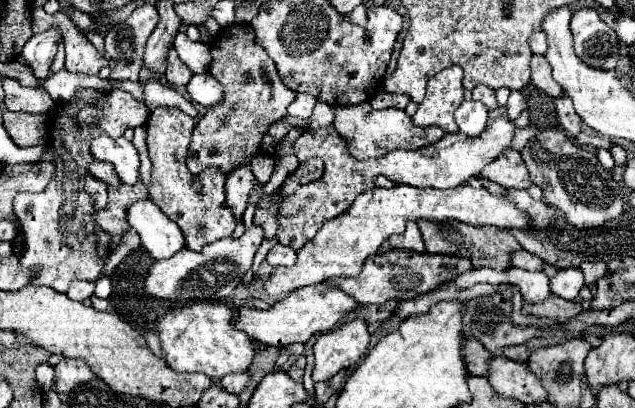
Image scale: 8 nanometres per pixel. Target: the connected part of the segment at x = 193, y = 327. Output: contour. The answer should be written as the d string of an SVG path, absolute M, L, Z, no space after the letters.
M200 301L174 307L174 311L160 317L156 329L166 353L166 363L178 373L204 373L210 379L218 379L220 375L246 371L256 355L252 339L234 329L232 309L224 303Z

